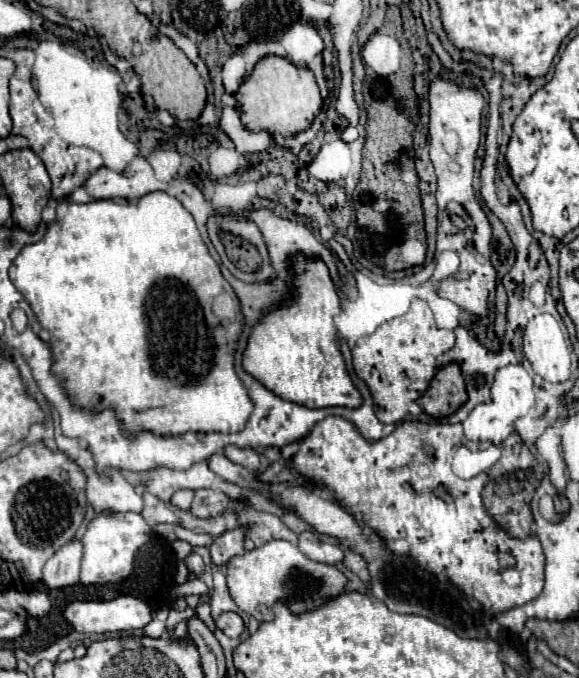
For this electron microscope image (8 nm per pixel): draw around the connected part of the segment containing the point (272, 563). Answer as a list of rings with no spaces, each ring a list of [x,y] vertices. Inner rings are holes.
[[[270,540],[252,552],[234,556],[226,564],[226,582],[232,600],[240,610],[254,616],[258,622],[272,620],[272,606],[276,600],[284,600],[292,612],[306,612],[318,608],[326,598],[338,596],[346,584],[346,576],[330,564],[314,562],[306,558],[294,544],[284,540]]]

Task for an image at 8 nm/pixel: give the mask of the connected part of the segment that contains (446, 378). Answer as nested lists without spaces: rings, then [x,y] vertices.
[[[450,362],[436,372],[436,376],[432,378],[428,390],[418,400],[418,404],[426,414],[434,418],[442,418],[456,412],[456,408],[460,408],[460,404],[464,404],[466,398],[468,396],[460,366]]]

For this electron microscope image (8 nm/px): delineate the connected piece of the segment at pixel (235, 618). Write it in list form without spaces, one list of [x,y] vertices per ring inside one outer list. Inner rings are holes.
[[[222,612],[222,614],[216,618],[216,628],[220,628],[226,636],[236,638],[236,636],[242,634],[244,622],[242,622],[242,618],[240,618],[236,612]]]

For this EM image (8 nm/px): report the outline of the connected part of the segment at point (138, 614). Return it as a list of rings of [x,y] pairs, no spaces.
[[[120,594],[108,602],[72,602],[64,616],[80,632],[104,634],[144,628],[154,620],[154,610],[136,596]]]

